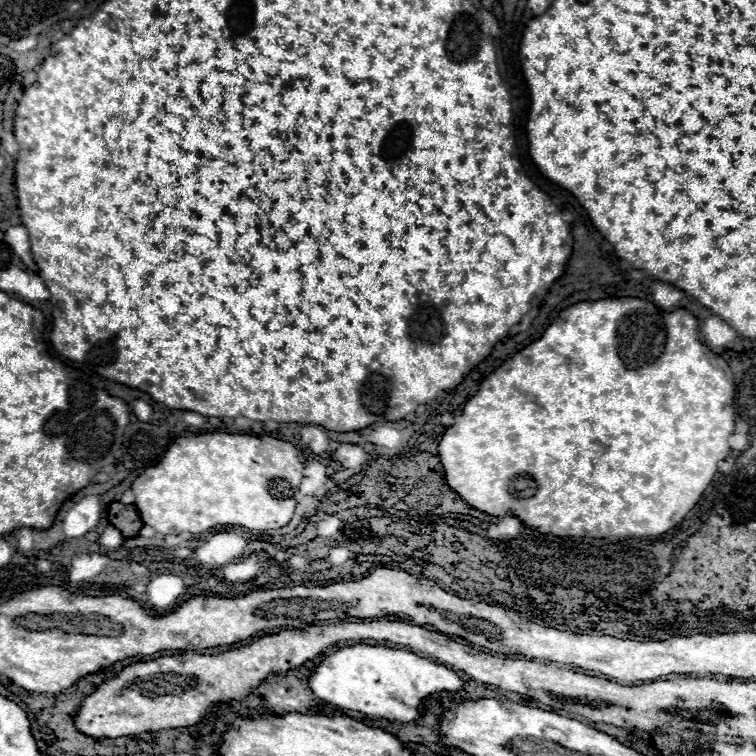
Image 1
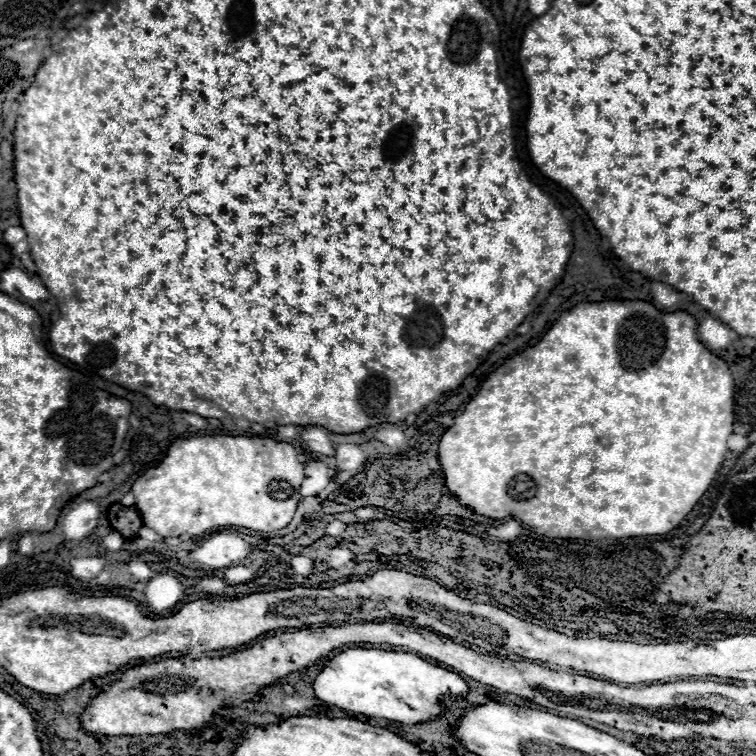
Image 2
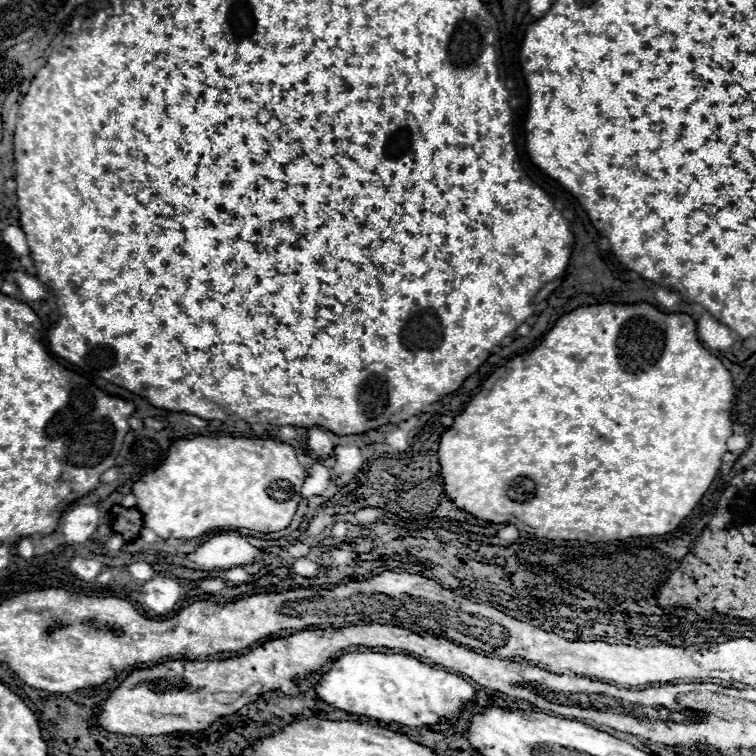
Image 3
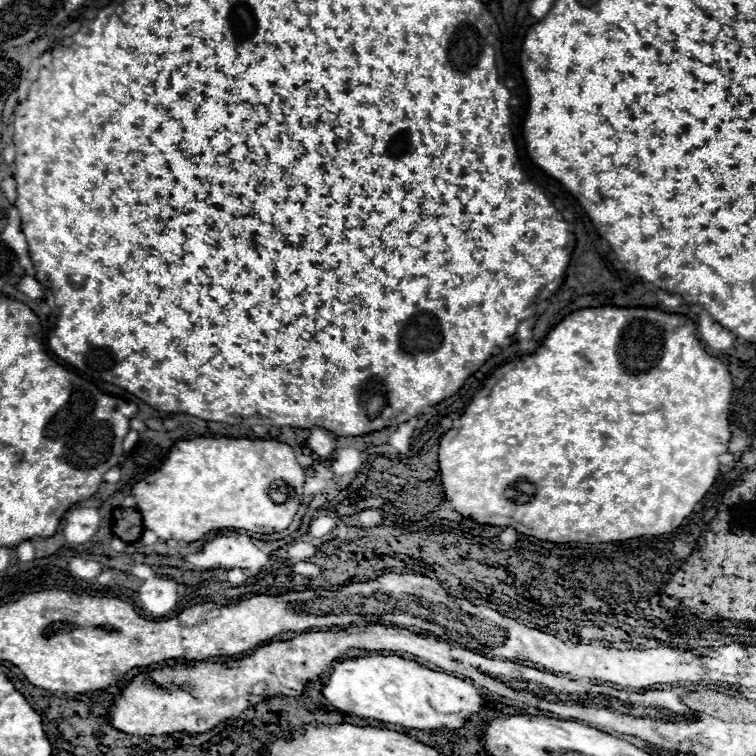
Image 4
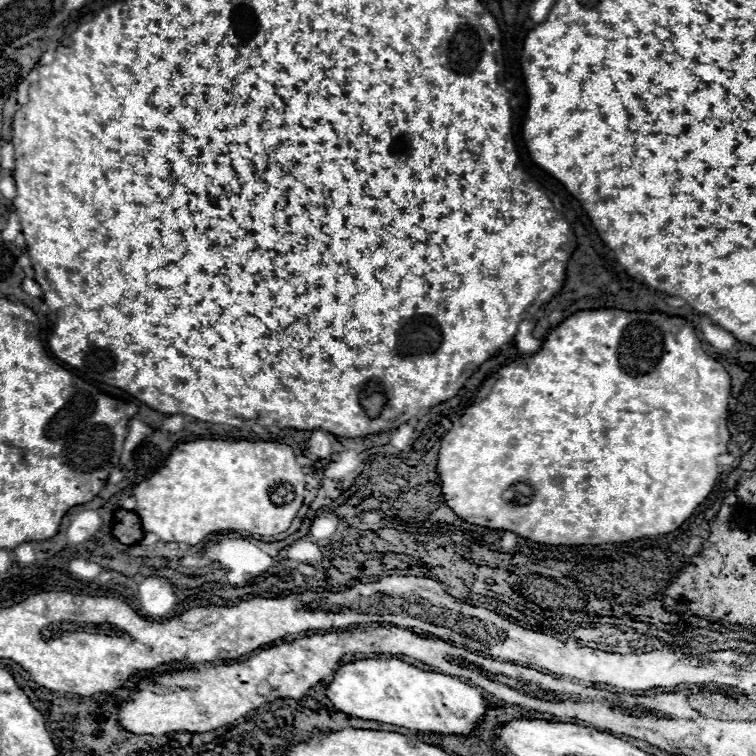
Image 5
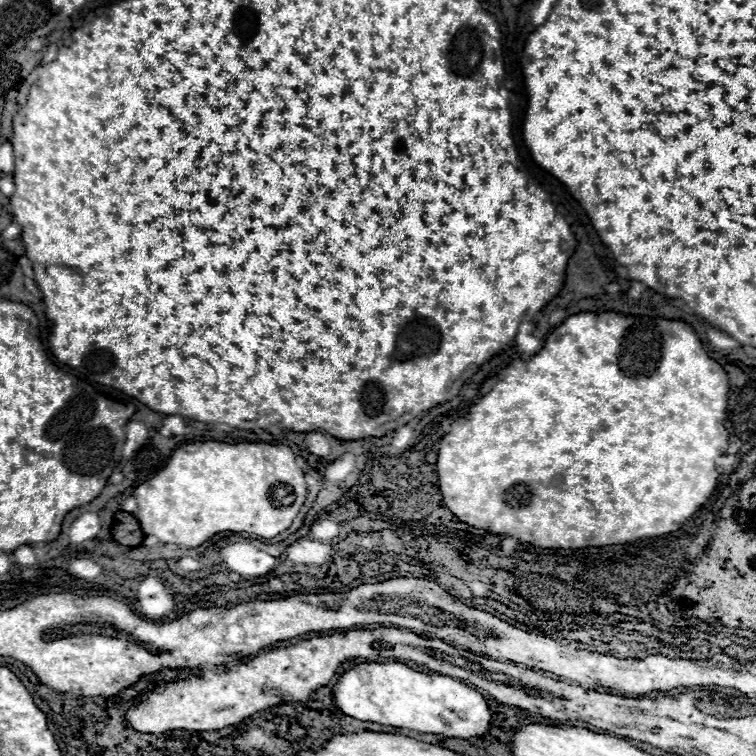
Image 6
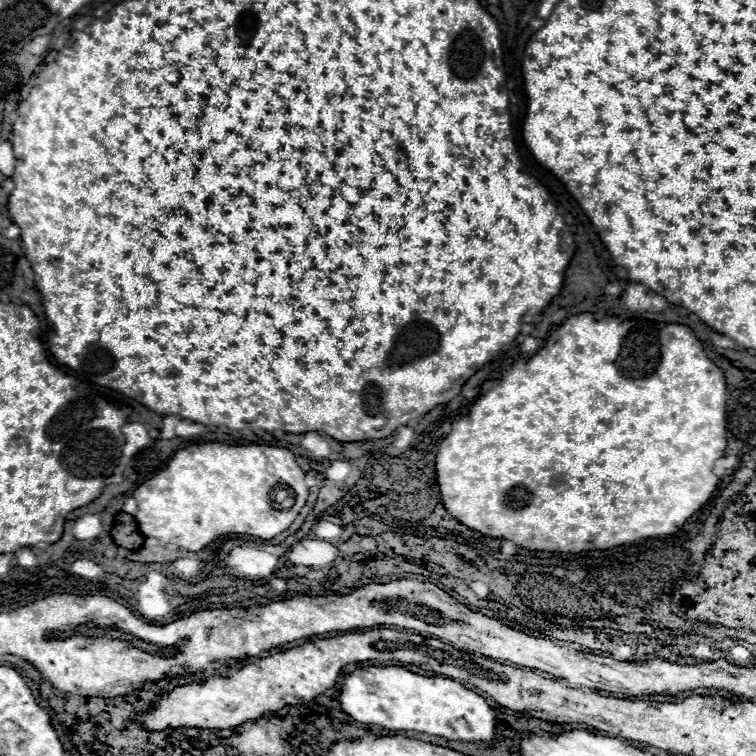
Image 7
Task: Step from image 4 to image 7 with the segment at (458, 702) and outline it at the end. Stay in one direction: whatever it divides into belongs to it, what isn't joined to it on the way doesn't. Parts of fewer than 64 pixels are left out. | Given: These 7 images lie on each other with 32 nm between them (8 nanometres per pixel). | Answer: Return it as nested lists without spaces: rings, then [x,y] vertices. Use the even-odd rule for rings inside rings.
[[[368,666],[348,674],[340,684],[342,710],[362,724],[386,730],[414,730],[462,742],[496,740],[496,716],[482,696],[452,678],[426,678],[402,666]]]

